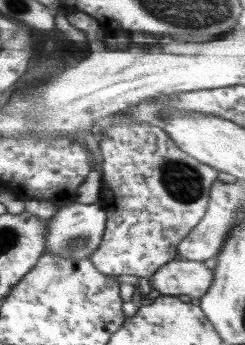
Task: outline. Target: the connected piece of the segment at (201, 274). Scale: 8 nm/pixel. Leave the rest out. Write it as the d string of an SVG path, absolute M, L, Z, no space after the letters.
M174 260L166 263L153 274L153 289L159 291L163 296L189 295L193 298L201 298L207 290L215 283L214 271L207 268L204 263L195 260Z

